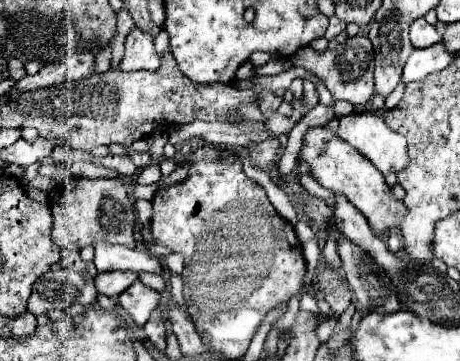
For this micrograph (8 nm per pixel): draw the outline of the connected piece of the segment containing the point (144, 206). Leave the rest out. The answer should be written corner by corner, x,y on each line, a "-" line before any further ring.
138,199
135,202
134,210
137,214
137,218
143,225
150,222
153,210
152,210
152,203
147,200

